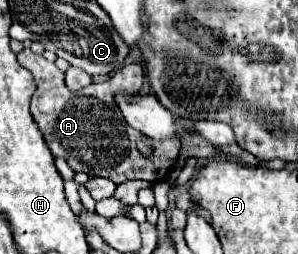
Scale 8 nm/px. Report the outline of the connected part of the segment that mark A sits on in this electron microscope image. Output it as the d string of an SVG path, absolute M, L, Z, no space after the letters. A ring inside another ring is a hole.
M25 48L17 56L19 64L27 68L35 76L37 90L31 100L31 114L51 150L53 156L61 156L75 172L85 172L89 176L109 178L117 186L127 180L147 180L156 183L169 176L171 166L177 164L179 142L177 140L163 140L153 144L153 156L143 158L137 150L137 140L147 140L143 134L139 136L137 130L131 126L127 128L125 118L119 114L115 106L115 90L137 92L145 80L143 68L139 64L127 64L123 70L115 72L103 84L91 84L81 88L79 92L69 92L63 82L63 72L41 54L33 54ZM109 126L109 128L107 128Z

